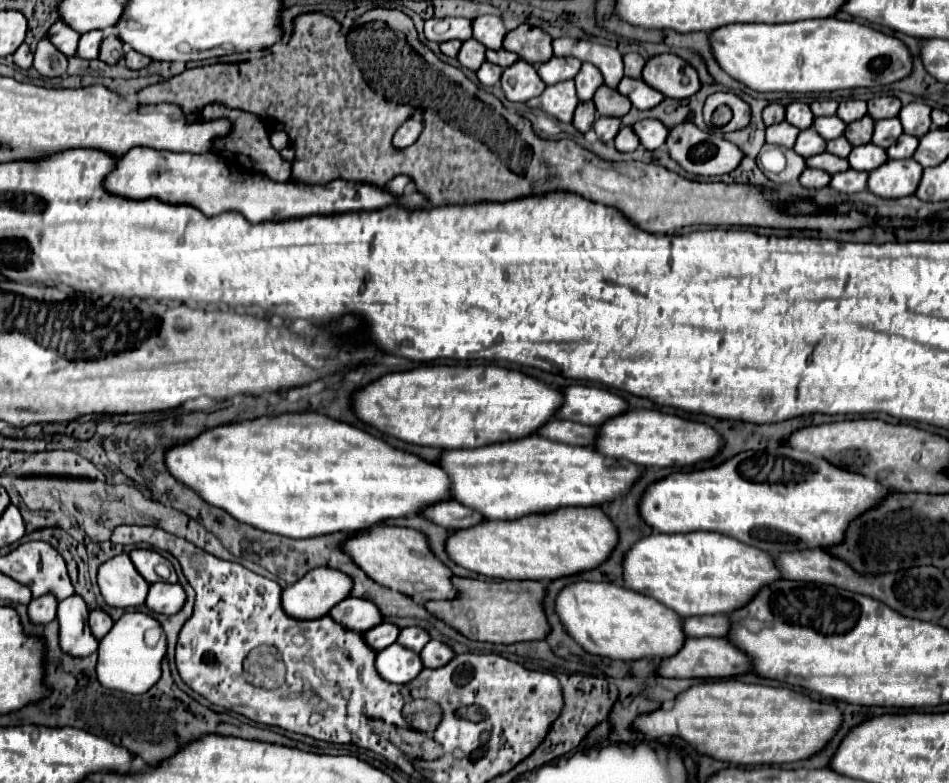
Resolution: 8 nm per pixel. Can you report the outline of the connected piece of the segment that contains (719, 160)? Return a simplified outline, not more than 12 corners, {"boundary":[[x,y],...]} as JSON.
{"boundary":[[693,123],[669,131],[667,149],[687,173],[731,173],[737,145]]}

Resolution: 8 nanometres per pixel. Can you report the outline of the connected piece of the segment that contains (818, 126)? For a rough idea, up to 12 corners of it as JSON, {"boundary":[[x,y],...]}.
{"boundary":[[837,115],[815,117],[813,129],[827,141],[841,137],[845,125]]}

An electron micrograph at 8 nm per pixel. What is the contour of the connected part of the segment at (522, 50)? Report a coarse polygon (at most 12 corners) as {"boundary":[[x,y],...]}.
{"boundary":[[519,25],[503,49],[531,65],[553,57],[551,37],[539,27]]}

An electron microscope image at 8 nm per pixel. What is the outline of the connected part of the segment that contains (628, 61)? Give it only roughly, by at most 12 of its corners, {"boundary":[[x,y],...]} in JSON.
{"boundary":[[627,53],[625,75],[641,77],[645,59],[639,53]]}

